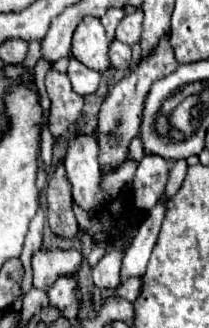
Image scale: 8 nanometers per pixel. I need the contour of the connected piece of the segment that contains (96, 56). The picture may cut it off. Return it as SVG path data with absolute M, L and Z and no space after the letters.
M87 16L79 22L73 34L71 54L83 62L87 68L105 72L109 68L109 40L105 36L103 24L95 16Z

